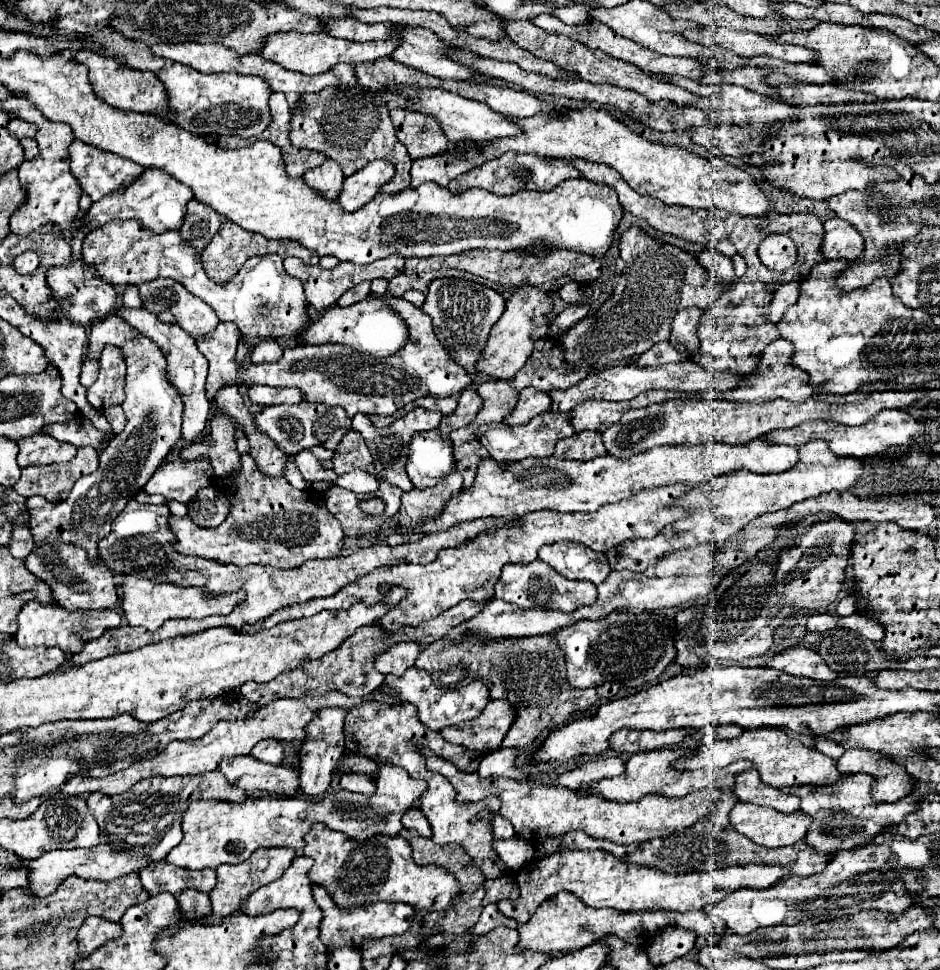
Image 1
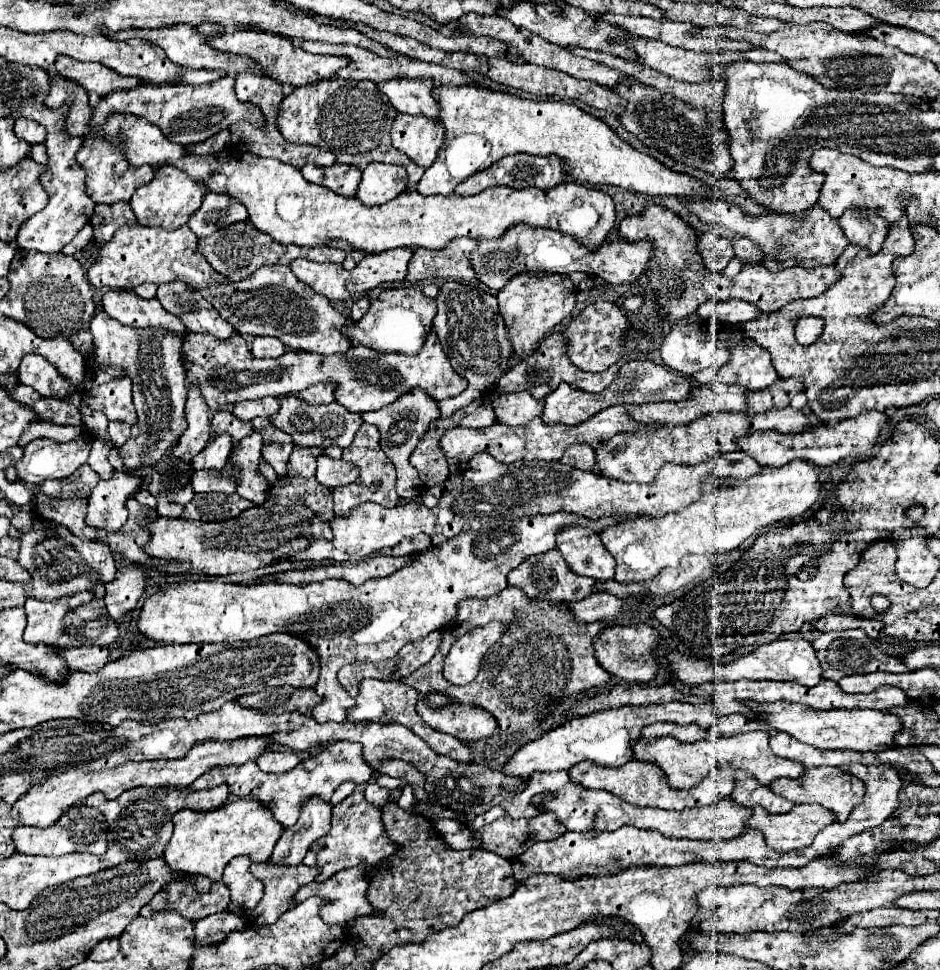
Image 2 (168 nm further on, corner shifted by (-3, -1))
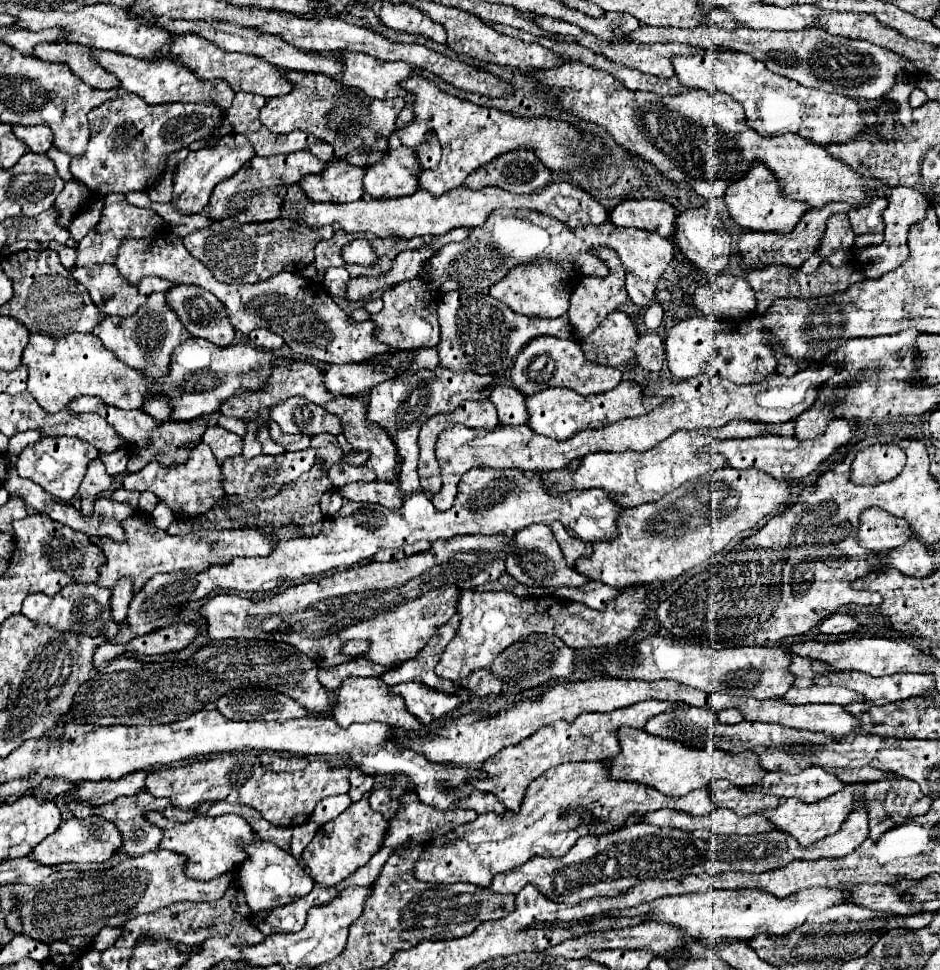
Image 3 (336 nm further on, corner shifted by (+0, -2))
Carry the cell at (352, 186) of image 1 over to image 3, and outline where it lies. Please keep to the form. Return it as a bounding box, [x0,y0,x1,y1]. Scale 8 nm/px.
[363,148,421,198]

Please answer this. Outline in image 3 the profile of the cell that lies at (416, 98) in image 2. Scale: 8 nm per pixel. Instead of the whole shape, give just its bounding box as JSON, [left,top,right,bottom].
[341,54,415,104]

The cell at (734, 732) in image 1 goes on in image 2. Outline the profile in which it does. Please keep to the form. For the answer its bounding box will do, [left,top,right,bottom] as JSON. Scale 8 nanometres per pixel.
[716,713,748,735]

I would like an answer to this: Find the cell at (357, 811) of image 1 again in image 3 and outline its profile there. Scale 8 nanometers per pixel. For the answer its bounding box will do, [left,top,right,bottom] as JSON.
[147,812,257,882]

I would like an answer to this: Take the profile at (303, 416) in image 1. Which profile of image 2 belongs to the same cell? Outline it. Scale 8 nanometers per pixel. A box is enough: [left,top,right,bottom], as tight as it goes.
[272,397,362,447]

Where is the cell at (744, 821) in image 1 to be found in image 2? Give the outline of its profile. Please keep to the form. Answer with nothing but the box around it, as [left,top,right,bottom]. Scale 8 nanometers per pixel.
[748,805,838,851]

